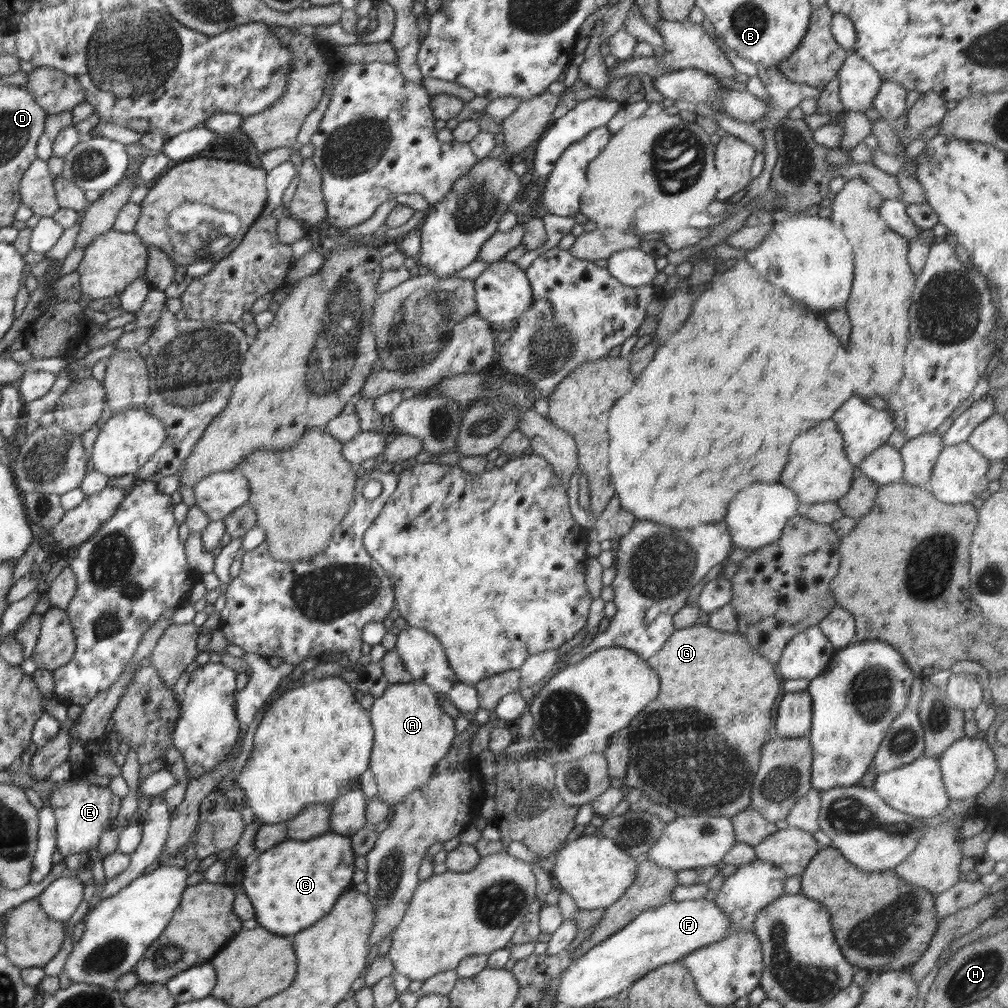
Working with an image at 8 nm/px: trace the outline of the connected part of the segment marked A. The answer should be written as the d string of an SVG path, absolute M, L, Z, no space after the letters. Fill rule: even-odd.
M422 681L396 683L390 685L382 696L375 699L372 709L368 712L374 734L369 767L374 772L377 784L376 796L392 806L402 802L411 792L432 778L436 763L446 756L453 738L458 733L454 728L455 720L438 705L435 693L432 687Z

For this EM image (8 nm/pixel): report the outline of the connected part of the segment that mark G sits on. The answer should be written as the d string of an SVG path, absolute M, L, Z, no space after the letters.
M703 623L676 629L664 643L664 646L647 660L647 665L649 668L654 668L660 676L660 694L652 704L648 704L648 708L644 708L630 722L630 728L634 734L630 734L630 762L627 764L624 783L630 788L643 792L652 802L673 810L678 817L700 816L701 814L731 817L746 810L751 806L751 785L753 784L753 776L759 769L760 750L772 738L770 733L772 708L777 705L783 693L780 689L780 677L776 672L776 667L767 658L754 652L744 635L738 632L722 632L713 629L710 625L703 625Z

